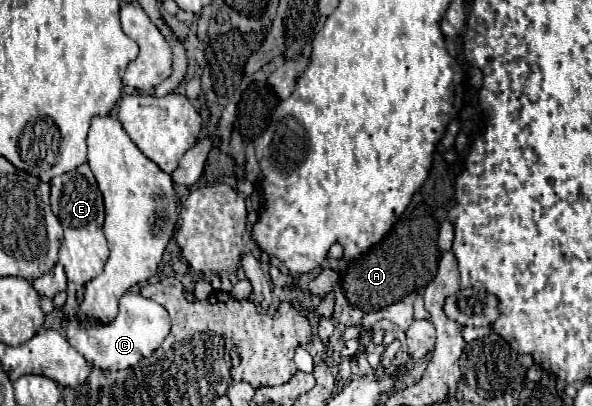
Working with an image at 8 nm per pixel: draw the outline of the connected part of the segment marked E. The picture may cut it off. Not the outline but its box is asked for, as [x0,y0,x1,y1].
[50,164,108,284]

